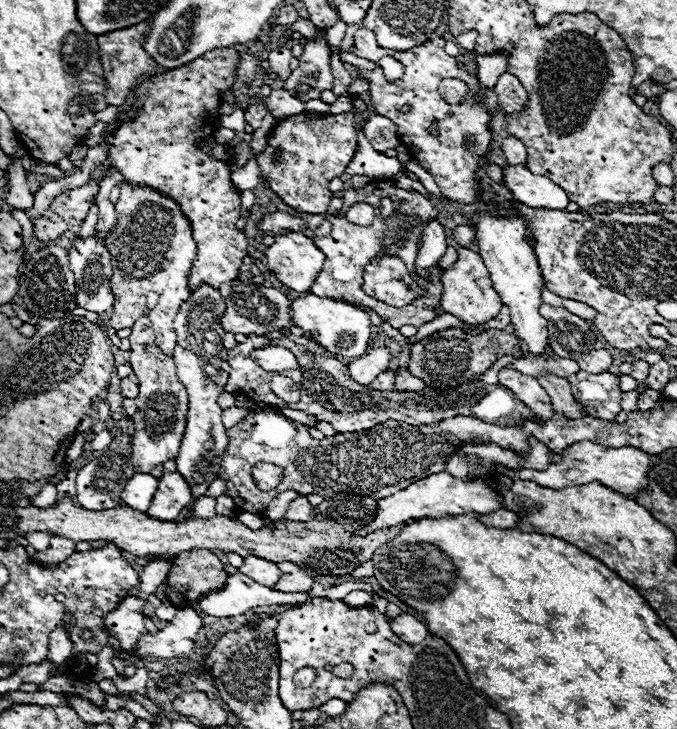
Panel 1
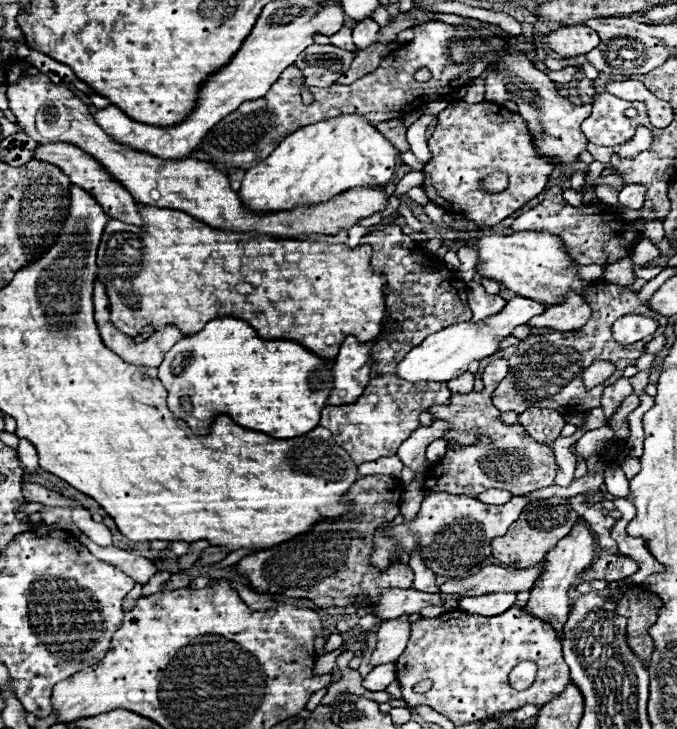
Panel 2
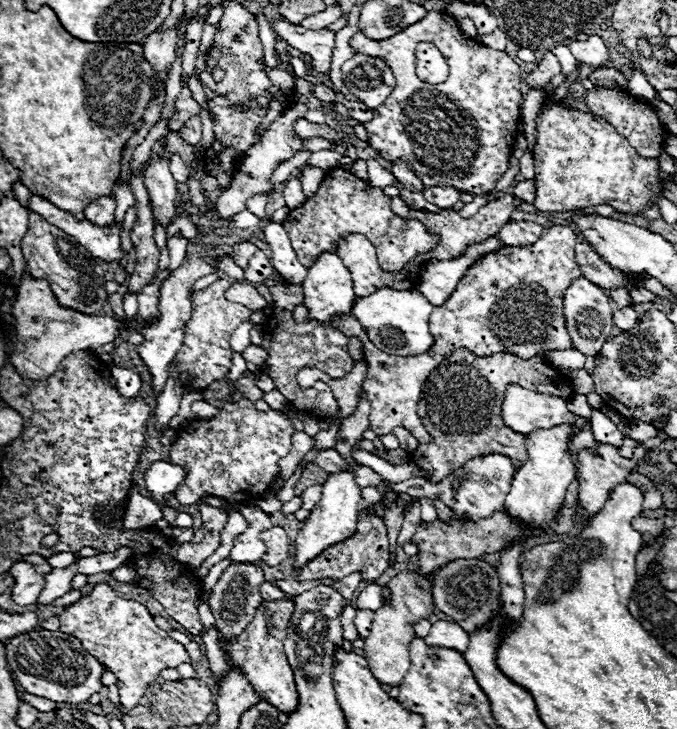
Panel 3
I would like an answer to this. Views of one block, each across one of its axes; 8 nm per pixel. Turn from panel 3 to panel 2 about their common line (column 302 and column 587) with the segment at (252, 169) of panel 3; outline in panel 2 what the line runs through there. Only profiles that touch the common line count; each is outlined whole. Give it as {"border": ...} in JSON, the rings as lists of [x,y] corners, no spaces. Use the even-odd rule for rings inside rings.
{"border":[[[508,42],[496,52],[494,60],[488,64],[492,68],[486,78],[486,100],[488,102],[506,102],[514,100],[518,104],[518,114],[526,120],[528,130],[532,134],[534,146],[540,154],[546,154],[554,160],[556,166],[574,166],[582,150],[586,150],[586,136],[580,132],[580,124],[590,116],[592,104],[576,106],[570,100],[562,98],[554,88],[554,82],[534,68],[534,64],[526,58],[526,54],[508,52]]]}

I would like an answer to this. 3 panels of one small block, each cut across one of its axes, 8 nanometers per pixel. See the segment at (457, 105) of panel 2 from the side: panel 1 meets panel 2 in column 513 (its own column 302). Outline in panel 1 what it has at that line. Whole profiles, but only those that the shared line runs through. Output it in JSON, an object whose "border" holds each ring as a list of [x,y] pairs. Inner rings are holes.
{"border":[[[352,96],[352,108],[352,112],[336,116],[300,112],[274,124],[268,134],[268,146],[256,156],[256,162],[262,176],[266,176],[268,186],[286,206],[304,214],[324,214],[328,210],[332,192],[328,190],[326,182],[340,178],[354,158],[358,148],[354,118],[356,114],[362,114],[368,104],[362,98]],[[276,150],[280,150],[280,154],[276,154]]]}

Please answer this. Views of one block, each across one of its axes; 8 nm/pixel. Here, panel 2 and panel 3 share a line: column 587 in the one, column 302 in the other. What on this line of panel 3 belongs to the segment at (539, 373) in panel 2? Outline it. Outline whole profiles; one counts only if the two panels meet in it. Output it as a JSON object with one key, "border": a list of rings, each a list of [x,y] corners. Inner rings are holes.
{"border":[[[274,284],[270,288],[270,294],[272,294],[276,308],[270,314],[270,320],[262,326],[262,344],[260,346],[266,350],[268,356],[266,356],[266,362],[260,366],[260,372],[274,380],[276,390],[280,394],[284,394],[284,398],[288,400],[288,404],[294,410],[308,412],[318,418],[326,418],[326,412],[330,412],[330,396],[332,396],[330,386],[320,380],[312,388],[302,390],[298,386],[296,374],[304,366],[314,366],[314,368],[322,370],[324,374],[328,374],[330,378],[344,378],[354,366],[354,360],[348,354],[348,338],[344,334],[340,334],[338,330],[334,330],[330,326],[322,326],[318,322],[302,322],[302,324],[294,322],[292,310],[296,304],[304,302],[304,292],[302,292],[300,284]]]}

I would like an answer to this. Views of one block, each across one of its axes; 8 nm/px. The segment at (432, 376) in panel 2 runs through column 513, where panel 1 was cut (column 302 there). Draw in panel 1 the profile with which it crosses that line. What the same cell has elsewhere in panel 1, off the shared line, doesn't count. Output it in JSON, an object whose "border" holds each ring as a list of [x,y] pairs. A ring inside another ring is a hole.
{"border":[[[308,294],[304,298],[292,300],[292,322],[300,326],[312,340],[324,348],[326,352],[342,358],[360,358],[370,340],[370,318],[364,310],[358,310],[352,304],[336,302],[332,298],[318,298],[316,294]]]}

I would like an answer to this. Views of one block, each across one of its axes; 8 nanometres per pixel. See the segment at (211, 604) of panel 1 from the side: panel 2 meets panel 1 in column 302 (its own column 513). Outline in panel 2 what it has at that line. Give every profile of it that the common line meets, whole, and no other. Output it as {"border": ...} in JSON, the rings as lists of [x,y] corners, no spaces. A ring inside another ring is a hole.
{"border":[[[514,592],[490,594],[490,596],[468,596],[460,600],[460,610],[478,616],[498,616],[506,612],[516,602]]]}

